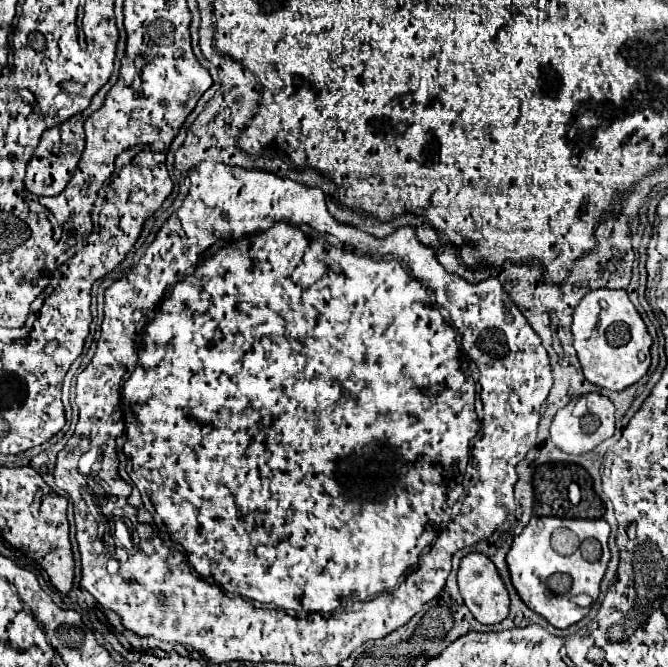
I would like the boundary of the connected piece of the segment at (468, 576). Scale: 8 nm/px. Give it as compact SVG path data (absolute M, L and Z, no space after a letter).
M483 553L465 555L461 559L461 565L459 565L457 583L459 583L459 591L461 591L465 605L469 607L469 611L473 613L473 617L479 623L487 623L487 625L501 623L509 615L511 603L509 591L507 591L505 583L501 581L497 567L493 565L493 561L487 555L483 555Z

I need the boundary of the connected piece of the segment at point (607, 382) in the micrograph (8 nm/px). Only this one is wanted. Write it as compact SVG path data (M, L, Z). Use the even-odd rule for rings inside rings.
M595 289L589 291L575 307L573 315L573 347L587 381L611 389L623 391L637 383L651 365L651 335L633 307L625 289ZM599 301L607 301L607 309L601 309Z

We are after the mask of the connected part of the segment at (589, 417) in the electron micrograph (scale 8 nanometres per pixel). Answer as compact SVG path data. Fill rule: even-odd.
M587 393L587 395L581 397L581 403L585 405L585 411L575 411L577 399L569 401L563 409L559 409L559 413L555 415L555 419L551 423L551 439L553 439L553 443L561 451L573 453L573 455L589 453L601 441L611 437L613 431L615 431L615 405L613 405L613 401L609 397L599 395L599 393Z

